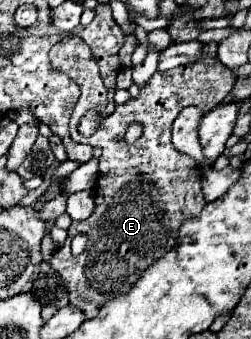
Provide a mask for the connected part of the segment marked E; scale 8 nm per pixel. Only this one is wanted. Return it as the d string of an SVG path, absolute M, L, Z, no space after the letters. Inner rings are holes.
M67 36L61 42L57 42L51 52L49 52L51 64L59 70L69 74L81 88L81 96L71 112L71 120L69 120L69 134L75 142L79 144L91 144L91 146L99 146L101 148L101 162L99 162L99 178L97 178L97 186L95 186L95 212L83 220L83 222L71 222L69 230L67 230L67 240L65 244L55 250L53 258L51 258L51 268L55 272L61 274L61 278L67 282L67 290L69 290L69 304L71 306L79 306L87 318L93 318L105 302L117 298L119 294L129 292L129 288L137 282L137 278L141 276L141 272L151 266L155 260L159 260L163 254L167 254L169 250L173 250L173 246L177 244L177 234L179 228L185 220L199 216L199 212L205 206L205 198L201 194L201 166L185 154L179 154L175 150L175 146L171 144L171 124L177 118L179 110L183 110L185 106L197 106L206 113L219 102L223 102L223 98L233 90L235 84L235 74L223 66L217 60L217 44L203 44L201 50L201 58L177 68L171 68L167 72L155 72L143 86L137 98L127 100L125 104L119 104L115 108L115 112L111 116L107 116L99 130L93 136L81 136L77 130L79 118L87 112L87 110L101 110L99 104L99 74L97 74L97 62L95 56L91 52L91 48L79 38L79 36ZM131 124L141 124L143 126L143 134L135 144L127 144L125 142L125 132ZM77 234L87 234L87 248L79 254L73 256L71 254L71 240Z

